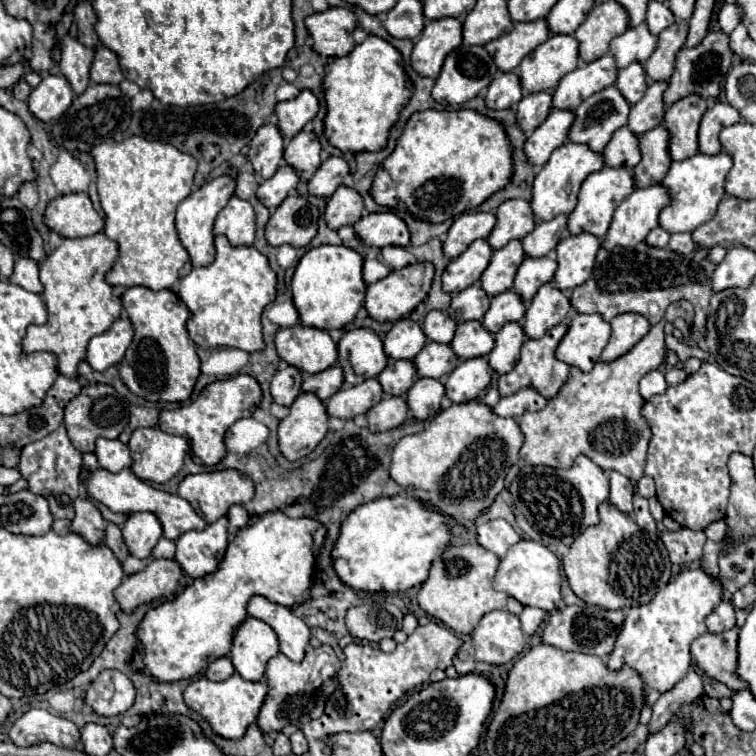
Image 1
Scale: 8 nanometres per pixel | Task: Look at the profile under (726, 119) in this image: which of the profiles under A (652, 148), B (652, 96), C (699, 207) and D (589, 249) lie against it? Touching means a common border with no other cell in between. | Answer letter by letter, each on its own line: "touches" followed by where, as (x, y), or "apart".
A: apart
B: apart
C: touches (710, 153)
D: apart

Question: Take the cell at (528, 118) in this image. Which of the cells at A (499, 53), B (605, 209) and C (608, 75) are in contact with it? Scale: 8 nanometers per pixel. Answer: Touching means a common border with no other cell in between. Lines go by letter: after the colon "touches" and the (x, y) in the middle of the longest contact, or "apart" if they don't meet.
A: apart
B: apart
C: touches (552, 100)

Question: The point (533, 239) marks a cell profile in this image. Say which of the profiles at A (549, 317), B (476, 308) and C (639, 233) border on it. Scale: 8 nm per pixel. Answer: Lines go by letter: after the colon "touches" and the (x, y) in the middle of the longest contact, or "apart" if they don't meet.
A: apart
B: apart
C: apart

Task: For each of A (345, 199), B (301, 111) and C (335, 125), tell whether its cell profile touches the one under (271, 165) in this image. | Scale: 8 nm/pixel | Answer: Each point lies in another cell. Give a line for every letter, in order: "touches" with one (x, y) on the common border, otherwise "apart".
A: apart
B: touches (281, 132)
C: apart

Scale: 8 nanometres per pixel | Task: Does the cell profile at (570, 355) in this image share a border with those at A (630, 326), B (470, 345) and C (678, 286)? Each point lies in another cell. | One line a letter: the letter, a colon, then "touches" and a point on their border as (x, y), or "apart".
A: touches (607, 341)
B: apart
C: touches (593, 313)

